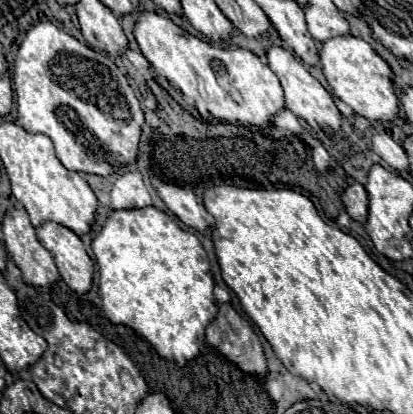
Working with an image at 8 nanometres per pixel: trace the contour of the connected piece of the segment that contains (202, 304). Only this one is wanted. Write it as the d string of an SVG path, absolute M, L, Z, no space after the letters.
M157 208L115 210L99 236L93 240L99 271L99 292L103 312L113 324L129 326L139 338L147 340L159 356L183 366L193 360L205 346L205 328L217 316L217 302L213 298L213 276L209 258L199 238L183 230L169 214Z

